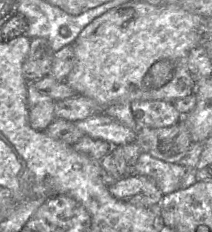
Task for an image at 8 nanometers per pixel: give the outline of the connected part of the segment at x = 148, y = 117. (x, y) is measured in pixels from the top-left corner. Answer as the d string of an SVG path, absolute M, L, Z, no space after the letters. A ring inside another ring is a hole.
M135 100L131 109L138 128L163 128L176 124L183 116L173 102L164 100Z

